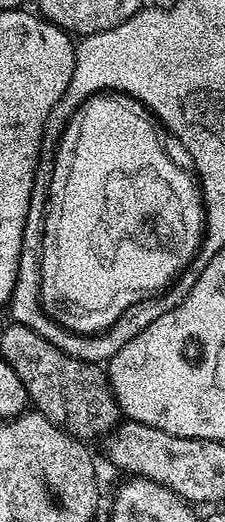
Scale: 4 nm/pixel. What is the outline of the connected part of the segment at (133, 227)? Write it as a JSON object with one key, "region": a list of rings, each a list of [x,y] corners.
{"region":[[[107,91],[96,93],[94,97],[81,103],[81,107],[63,128],[63,137],[59,141],[59,149],[55,152],[55,164],[50,175],[51,188],[47,190],[46,217],[43,227],[42,300],[47,302],[56,297],[67,308],[69,316],[92,317],[99,324],[96,326],[99,327],[113,324],[126,309],[133,307],[133,303],[144,301],[146,297],[156,296],[160,291],[168,288],[178,278],[175,276],[190,261],[196,260],[201,248],[201,238],[205,232],[205,206],[196,178],[190,172],[187,174],[167,154],[167,149],[163,146],[162,139],[159,138],[160,130],[157,128],[156,122],[146,112],[138,113],[135,105],[134,100],[123,95],[112,95]]]}

